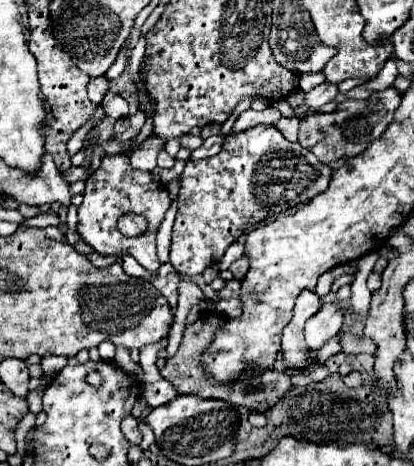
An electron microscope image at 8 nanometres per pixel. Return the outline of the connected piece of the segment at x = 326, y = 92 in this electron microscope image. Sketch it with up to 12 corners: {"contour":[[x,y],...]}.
{"contour":[[323,82],[305,94],[311,110],[333,102],[337,86]]}

